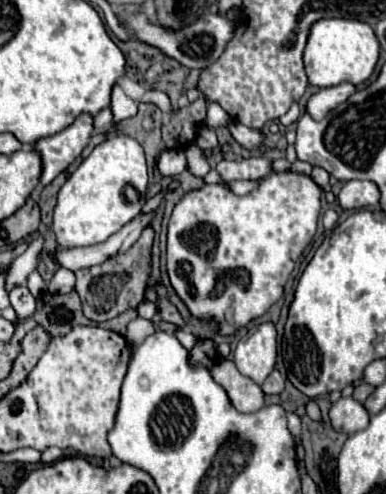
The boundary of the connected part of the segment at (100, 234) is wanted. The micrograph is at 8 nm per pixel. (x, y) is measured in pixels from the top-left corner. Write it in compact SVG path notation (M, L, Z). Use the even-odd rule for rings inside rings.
M125 134L109 136L93 148L93 152L79 164L79 168L65 180L59 190L53 212L53 232L61 248L93 246L131 222L145 204L147 164L141 144Z

